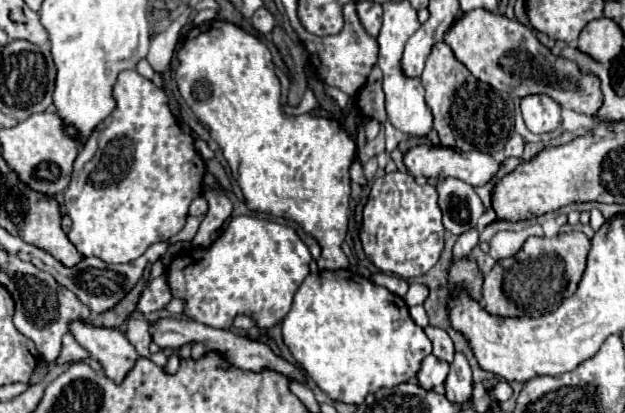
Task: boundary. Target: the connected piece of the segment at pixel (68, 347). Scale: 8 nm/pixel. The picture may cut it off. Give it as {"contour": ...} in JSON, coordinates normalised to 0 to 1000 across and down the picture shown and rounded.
{"contour":[[[106,806],[106,811],[99,816],[99,850],[96,850],[90,879],[93,879],[93,884],[102,884],[102,879],[109,879],[109,869],[122,869],[122,864],[125,864],[125,869],[128,869],[128,864],[141,864],[141,855],[122,831],[122,821],[115,821],[112,806]]]}

